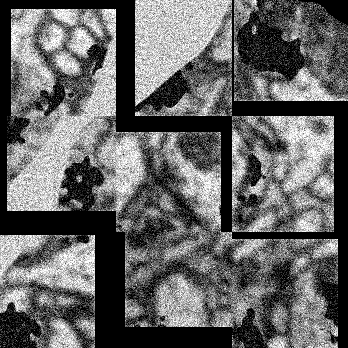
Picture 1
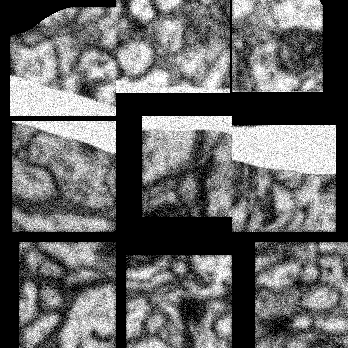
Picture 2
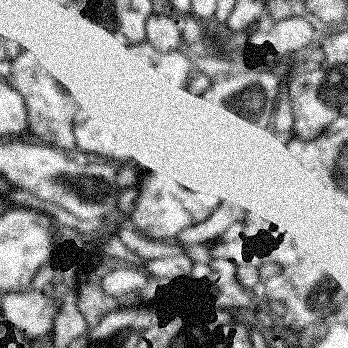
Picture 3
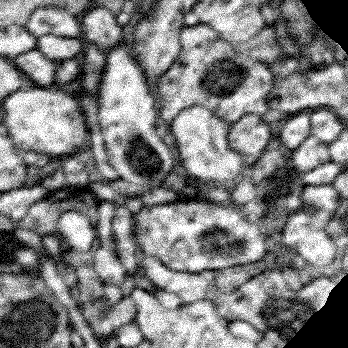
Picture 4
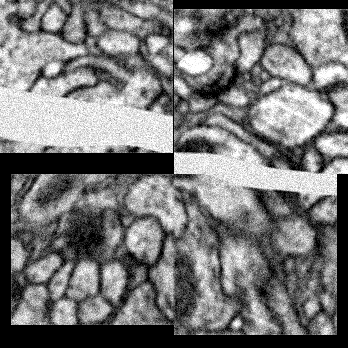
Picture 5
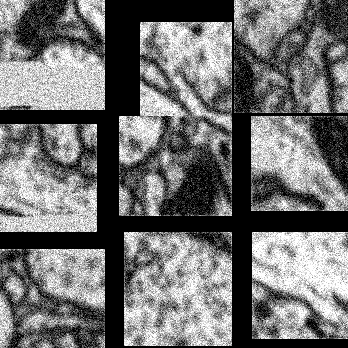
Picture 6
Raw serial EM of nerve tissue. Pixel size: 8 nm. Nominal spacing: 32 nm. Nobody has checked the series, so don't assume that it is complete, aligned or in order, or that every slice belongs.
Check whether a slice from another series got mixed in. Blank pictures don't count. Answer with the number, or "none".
6

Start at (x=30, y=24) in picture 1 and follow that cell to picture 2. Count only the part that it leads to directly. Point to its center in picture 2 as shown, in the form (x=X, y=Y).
(x=114, y=33)

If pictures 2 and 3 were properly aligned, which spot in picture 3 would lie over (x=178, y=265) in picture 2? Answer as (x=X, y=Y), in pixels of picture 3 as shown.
(x=120, y=213)

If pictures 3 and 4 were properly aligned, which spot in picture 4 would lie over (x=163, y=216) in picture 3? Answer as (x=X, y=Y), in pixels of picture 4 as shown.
(x=158, y=233)

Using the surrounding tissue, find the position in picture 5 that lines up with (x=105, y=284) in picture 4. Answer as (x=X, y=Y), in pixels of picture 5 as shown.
(x=110, y=29)

